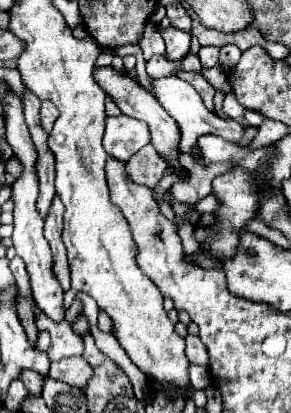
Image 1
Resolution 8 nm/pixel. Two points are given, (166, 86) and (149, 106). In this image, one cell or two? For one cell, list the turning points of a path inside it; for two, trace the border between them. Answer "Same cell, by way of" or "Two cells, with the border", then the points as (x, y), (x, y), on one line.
Two cells, with the border (153, 95), (163, 106), (163, 109), (177, 122), (180, 129), (180, 150), (182, 154)

